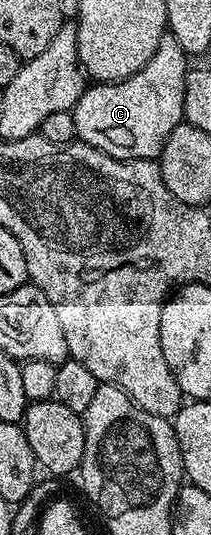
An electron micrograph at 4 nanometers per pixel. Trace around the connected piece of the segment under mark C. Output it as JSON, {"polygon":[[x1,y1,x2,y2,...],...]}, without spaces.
{"polygon":[[165,34,158,50,142,70,113,84,93,83,85,87,71,113,76,140,116,160,156,160,170,134,184,119,184,87,190,67,189,53,176,39]]}

